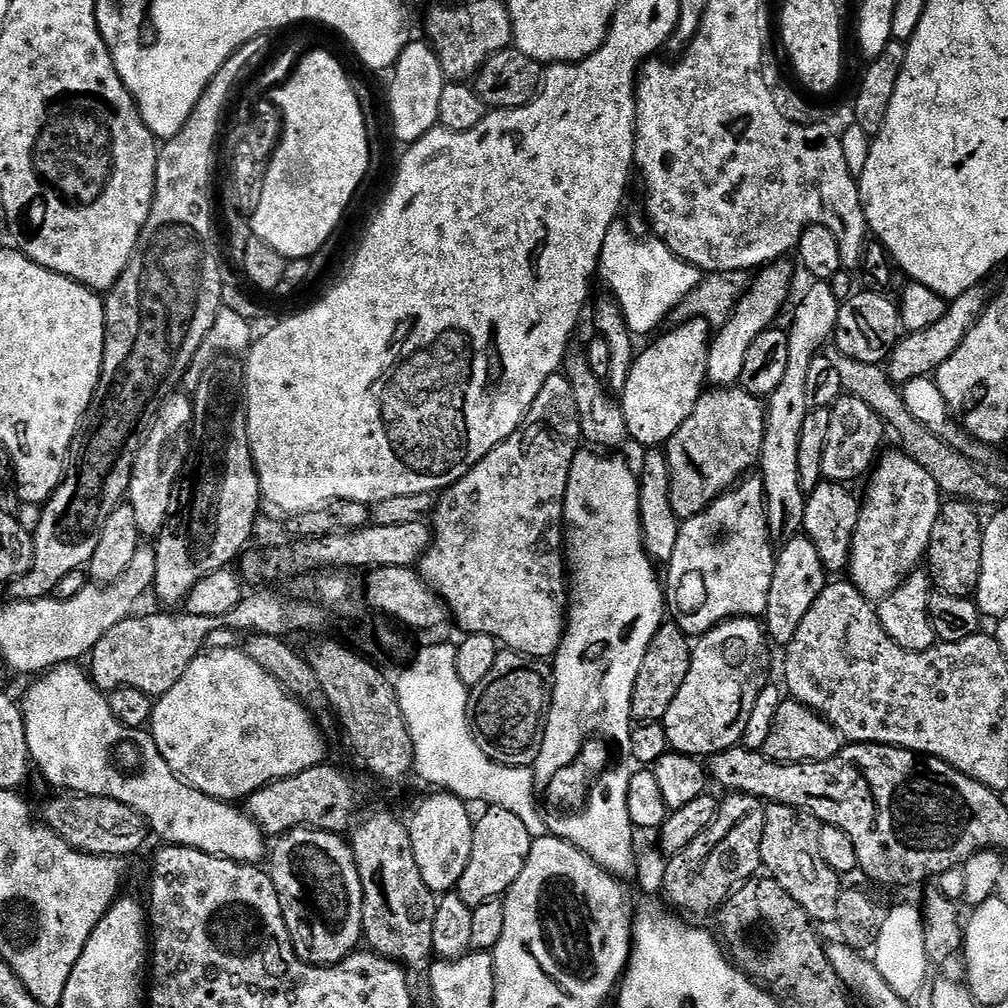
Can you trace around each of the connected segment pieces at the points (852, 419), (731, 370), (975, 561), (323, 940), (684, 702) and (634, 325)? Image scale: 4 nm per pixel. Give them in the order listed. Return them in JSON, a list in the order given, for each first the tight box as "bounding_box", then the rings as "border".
[{"bounding_box":[818,395,884,482],"border":[[[841,395],[831,407],[829,434],[818,472],[828,482],[853,482],[877,463],[876,451],[884,443],[884,423],[878,418],[878,414],[874,414],[874,410],[870,410],[870,406],[862,402],[862,398]]]},{"bounding_box":[707,262,792,388],"border":[[[788,262],[767,265],[755,273],[744,297],[738,301],[732,317],[719,325],[720,332],[711,337],[708,346],[707,383],[717,388],[730,388],[739,385],[742,378],[742,365],[746,362],[754,338],[777,323],[776,315],[784,308],[788,295],[792,292],[792,268]]]},{"bounding_box":[926,499,982,597],"border":[[[949,499],[941,506],[937,525],[930,536],[926,557],[926,571],[935,587],[946,594],[971,597],[978,586],[978,574],[982,574],[982,516],[969,501]]]},{"bounding_box":[270,828,364,964],"border":[[[294,828],[290,832],[285,832],[283,836],[275,841],[276,849],[271,849],[270,860],[272,856],[272,868],[270,867],[270,875],[274,882],[274,890],[278,890],[278,902],[282,910],[282,918],[286,918],[286,930],[290,934],[290,942],[294,946],[294,950],[298,954],[298,958],[307,964],[340,964],[351,956],[353,952],[361,947],[362,937],[364,934],[364,923],[362,922],[362,882],[358,878],[358,866],[354,862],[354,854],[352,853],[349,841],[343,835],[335,832],[323,832],[317,828]]]},{"bounding_box":[662,616,770,758],"border":[[[751,616],[724,620],[692,644],[692,661],[690,671],[686,673],[686,682],[682,682],[682,690],[678,690],[674,702],[670,702],[670,710],[666,710],[662,721],[671,751],[697,758],[711,758],[728,748],[737,747],[743,741],[754,702],[758,702],[758,694],[770,680],[768,648],[770,641],[763,623]]]},{"bounding_box":[598,222,702,338],"border":[[[617,222],[612,224],[610,230],[606,230],[606,242],[602,242],[602,254],[598,265],[599,279],[604,279],[605,286],[612,291],[609,292],[611,299],[615,300],[616,305],[622,310],[622,314],[626,318],[626,326],[631,330],[633,337],[636,338],[648,335],[648,337],[651,337],[657,331],[655,328],[667,316],[671,317],[675,313],[676,307],[700,285],[702,279],[700,269],[690,262],[678,258],[661,240],[655,238],[640,239],[644,238],[633,234],[627,223]]]}]

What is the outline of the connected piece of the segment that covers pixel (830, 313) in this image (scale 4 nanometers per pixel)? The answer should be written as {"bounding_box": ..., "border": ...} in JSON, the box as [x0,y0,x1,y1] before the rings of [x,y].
{"bounding_box":[758,282,842,546],"border":[[[812,282],[800,296],[792,312],[792,328],[787,329],[790,342],[790,362],[786,362],[786,374],[778,390],[766,400],[766,430],[760,451],[758,475],[764,481],[764,509],[768,512],[768,536],[773,545],[783,546],[801,535],[804,527],[805,489],[800,489],[802,467],[798,464],[799,438],[802,426],[810,411],[806,402],[806,373],[810,362],[821,355],[836,335],[838,314],[842,303],[836,297],[833,285],[828,282]]]}

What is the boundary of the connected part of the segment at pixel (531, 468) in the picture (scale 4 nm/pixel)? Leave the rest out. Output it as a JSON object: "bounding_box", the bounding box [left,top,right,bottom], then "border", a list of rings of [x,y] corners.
{"bounding_box":[418,374,582,658],"border":[[[557,374],[546,378],[538,398],[530,406],[530,410],[524,415],[524,423],[514,430],[482,462],[478,462],[471,468],[461,480],[454,482],[449,488],[439,493],[434,515],[430,524],[434,529],[432,545],[420,559],[418,571],[420,577],[440,595],[444,605],[448,607],[451,619],[464,634],[486,634],[493,636],[505,649],[513,652],[521,652],[524,656],[537,658],[555,657],[560,648],[560,640],[564,637],[564,625],[568,610],[568,586],[566,583],[566,552],[564,549],[564,499],[566,498],[566,482],[570,478],[570,462],[574,462],[574,454],[581,451],[582,437],[580,434],[580,419],[578,418],[578,406],[574,402],[574,390],[570,386],[567,375]]]}

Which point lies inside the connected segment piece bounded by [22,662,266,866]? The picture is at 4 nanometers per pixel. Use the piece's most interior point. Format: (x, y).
(79, 746)

